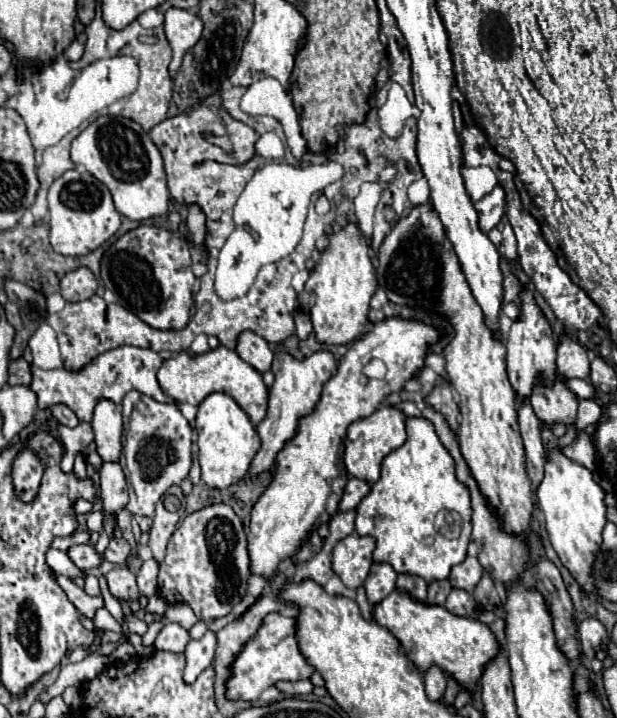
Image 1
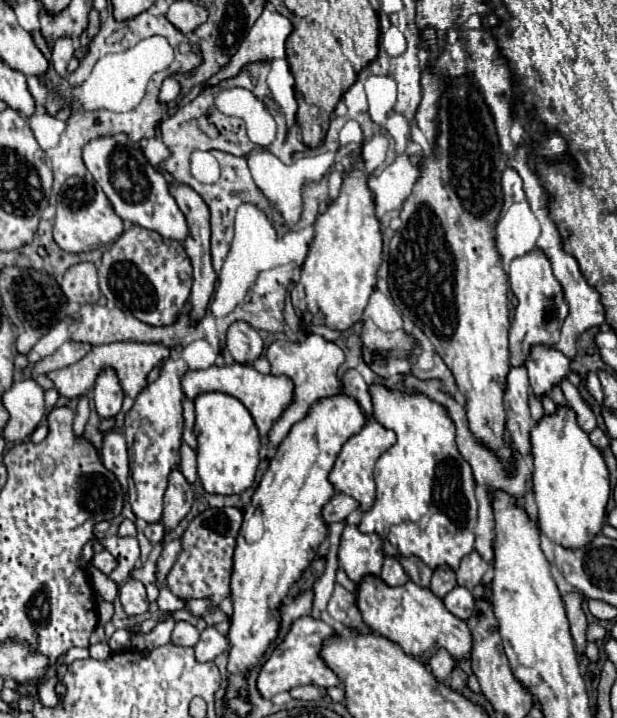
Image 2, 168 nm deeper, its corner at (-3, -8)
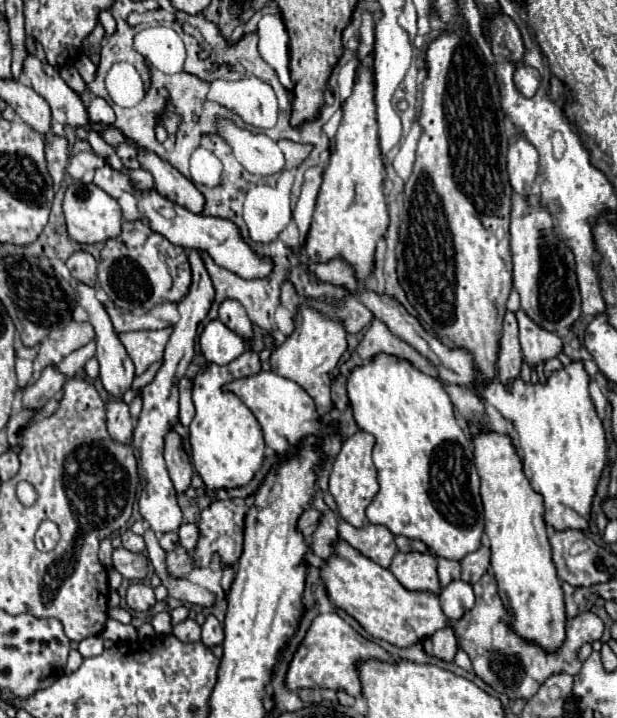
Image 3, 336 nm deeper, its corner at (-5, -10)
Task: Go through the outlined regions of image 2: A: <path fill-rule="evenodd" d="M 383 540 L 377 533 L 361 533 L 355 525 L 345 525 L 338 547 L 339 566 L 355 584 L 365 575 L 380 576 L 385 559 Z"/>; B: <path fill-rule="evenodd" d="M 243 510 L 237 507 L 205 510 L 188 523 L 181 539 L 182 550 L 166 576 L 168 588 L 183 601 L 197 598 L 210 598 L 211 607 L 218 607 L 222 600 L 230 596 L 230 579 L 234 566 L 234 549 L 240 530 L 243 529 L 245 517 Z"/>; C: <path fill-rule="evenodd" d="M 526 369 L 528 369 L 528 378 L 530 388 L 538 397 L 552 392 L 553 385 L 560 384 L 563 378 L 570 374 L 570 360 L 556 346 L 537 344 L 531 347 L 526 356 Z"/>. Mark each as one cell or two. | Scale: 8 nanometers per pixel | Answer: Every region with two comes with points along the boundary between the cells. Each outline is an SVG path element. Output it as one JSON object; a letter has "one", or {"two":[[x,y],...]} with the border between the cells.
{"A":"one","B":"one","C":"one"}

